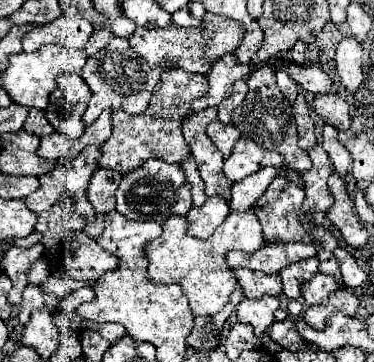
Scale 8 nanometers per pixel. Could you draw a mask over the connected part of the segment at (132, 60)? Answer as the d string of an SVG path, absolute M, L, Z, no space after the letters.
M113 37L111 43L103 49L99 49L95 55L91 55L81 71L83 81L89 85L91 89L91 101L87 107L87 113L83 115L83 121L87 121L87 125L91 125L105 109L123 109L131 115L139 115L147 109L153 87L157 85L159 77L163 71L167 71L169 65L157 65L157 67L149 67L143 59L139 59L139 55L135 55L135 51L131 49L131 45L125 39Z

